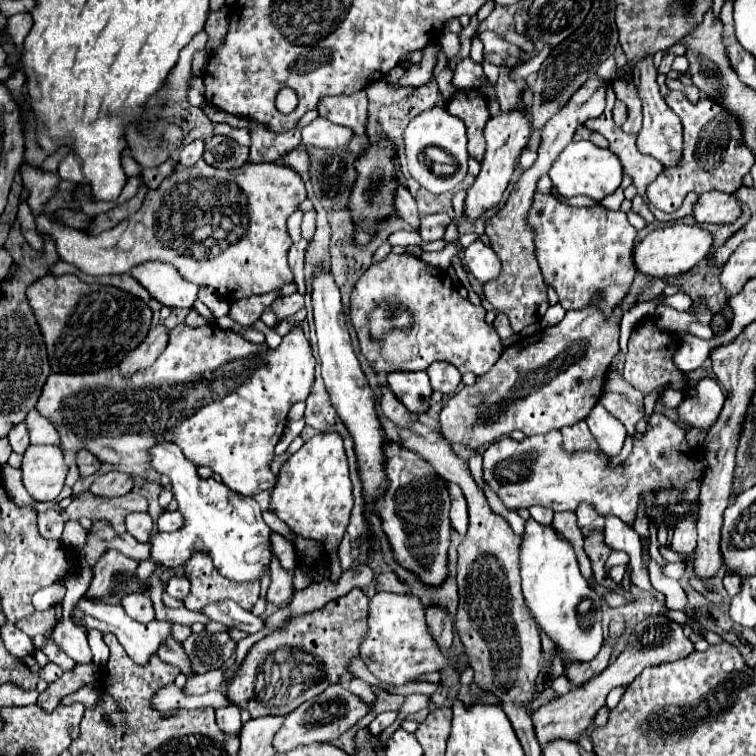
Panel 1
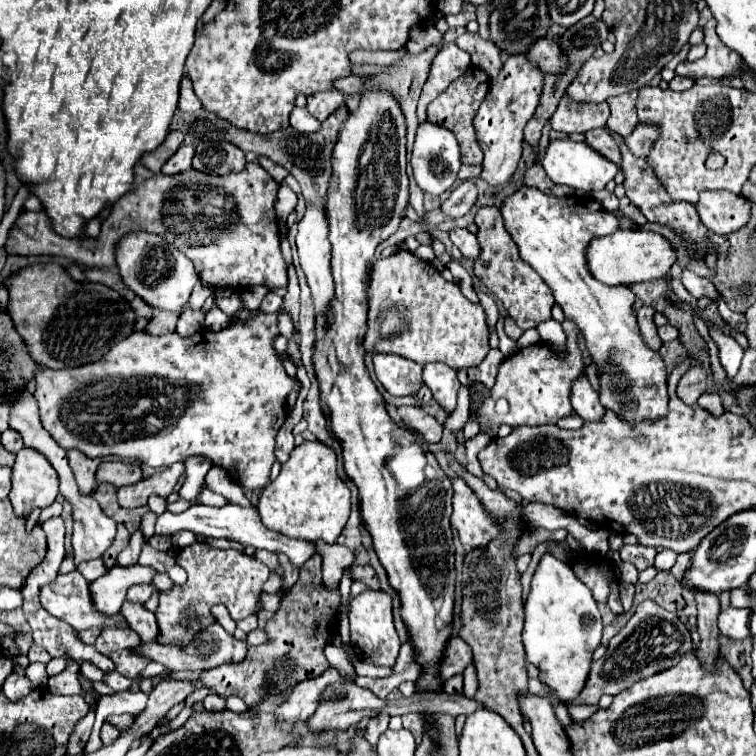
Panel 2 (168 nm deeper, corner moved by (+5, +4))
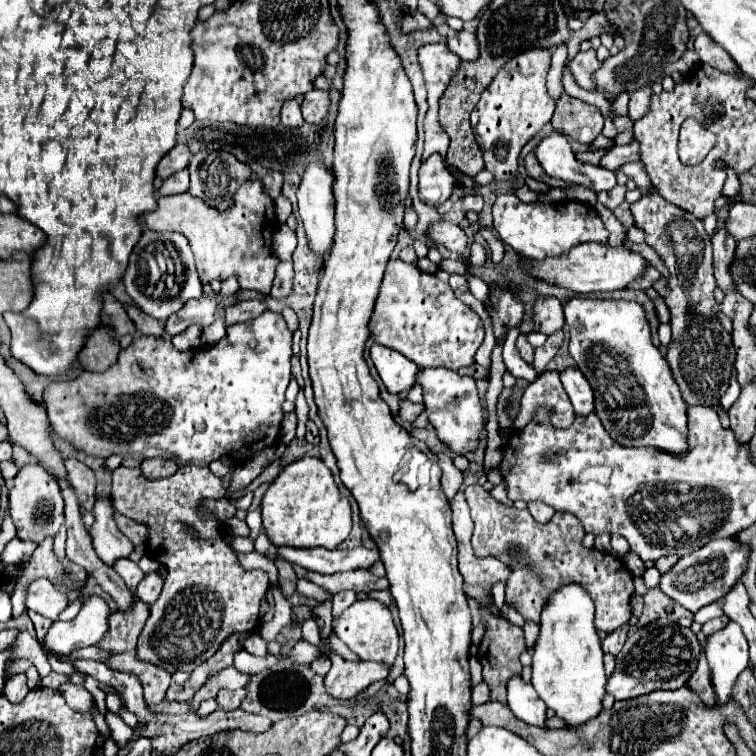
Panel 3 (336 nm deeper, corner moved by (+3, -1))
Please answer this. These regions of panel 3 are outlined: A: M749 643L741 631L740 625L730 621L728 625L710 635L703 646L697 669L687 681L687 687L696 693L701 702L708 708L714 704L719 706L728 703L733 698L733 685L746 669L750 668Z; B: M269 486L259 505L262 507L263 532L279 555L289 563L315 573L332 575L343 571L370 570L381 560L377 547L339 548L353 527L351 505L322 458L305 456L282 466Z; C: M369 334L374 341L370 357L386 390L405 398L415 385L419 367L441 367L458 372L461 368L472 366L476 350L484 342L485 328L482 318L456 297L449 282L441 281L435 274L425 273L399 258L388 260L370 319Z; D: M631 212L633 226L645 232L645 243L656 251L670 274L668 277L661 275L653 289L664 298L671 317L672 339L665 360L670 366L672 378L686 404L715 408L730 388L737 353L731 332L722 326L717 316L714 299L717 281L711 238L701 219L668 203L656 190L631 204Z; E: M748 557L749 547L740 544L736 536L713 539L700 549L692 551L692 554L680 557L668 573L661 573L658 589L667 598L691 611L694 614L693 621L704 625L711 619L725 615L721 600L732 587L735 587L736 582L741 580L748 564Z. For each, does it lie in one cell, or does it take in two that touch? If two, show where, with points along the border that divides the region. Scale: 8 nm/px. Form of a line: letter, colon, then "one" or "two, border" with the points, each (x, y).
A: two, border (703, 651), (709, 666), (716, 703)
B: two, border (277, 548), (280, 546), (338, 548)
C: two, border (374, 342), (379, 342), (402, 352), (418, 367)
D: one
E: two, border (720, 600), (702, 606), (694, 614)

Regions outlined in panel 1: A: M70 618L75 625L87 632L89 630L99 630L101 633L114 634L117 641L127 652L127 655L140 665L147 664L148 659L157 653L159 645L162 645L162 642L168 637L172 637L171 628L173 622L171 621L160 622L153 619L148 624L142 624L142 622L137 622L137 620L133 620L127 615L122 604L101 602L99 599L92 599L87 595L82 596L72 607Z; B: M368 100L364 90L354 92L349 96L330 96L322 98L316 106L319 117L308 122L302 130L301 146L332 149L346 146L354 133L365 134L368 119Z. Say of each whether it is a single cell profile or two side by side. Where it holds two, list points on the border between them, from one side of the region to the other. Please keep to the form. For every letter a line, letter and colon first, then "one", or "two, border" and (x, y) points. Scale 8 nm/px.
A: one
B: two, border (319, 117), (322, 116), (338, 125), (345, 125), (354, 132)

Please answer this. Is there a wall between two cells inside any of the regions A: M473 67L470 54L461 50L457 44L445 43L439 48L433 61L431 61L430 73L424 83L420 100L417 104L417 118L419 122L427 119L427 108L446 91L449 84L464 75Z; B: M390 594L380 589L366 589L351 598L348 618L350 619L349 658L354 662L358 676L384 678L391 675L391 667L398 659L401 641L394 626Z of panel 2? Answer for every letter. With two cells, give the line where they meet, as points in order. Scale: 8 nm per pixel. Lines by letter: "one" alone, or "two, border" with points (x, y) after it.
A: one
B: two, border (349, 645), (357, 657), (378, 666), (390, 667)

